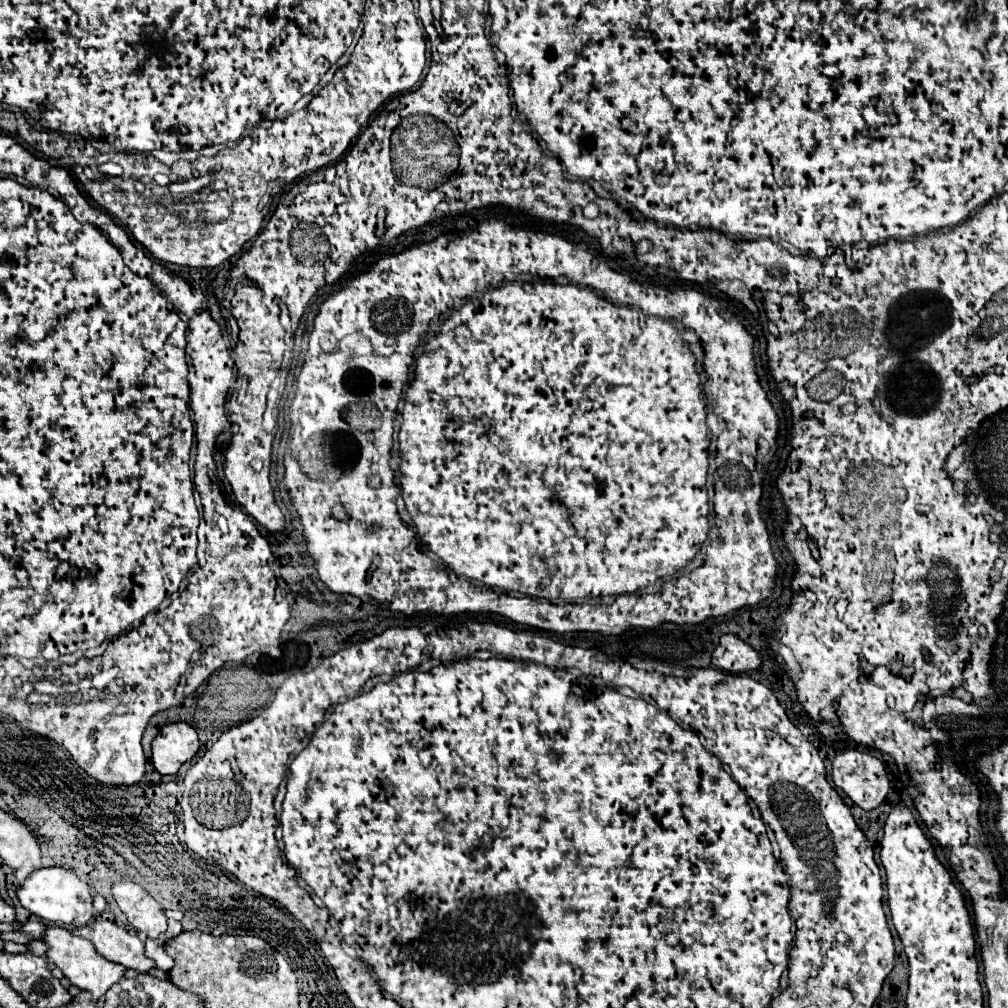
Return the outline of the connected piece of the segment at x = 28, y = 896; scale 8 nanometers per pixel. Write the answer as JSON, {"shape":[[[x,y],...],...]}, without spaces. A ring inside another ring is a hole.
{"shape":[[[39,868],[33,874],[25,878],[25,882],[17,888],[17,898],[31,914],[43,918],[45,922],[55,924],[67,924],[67,926],[83,926],[87,924],[95,910],[93,910],[93,898],[89,892],[89,886],[81,882],[71,870],[67,868]]]}

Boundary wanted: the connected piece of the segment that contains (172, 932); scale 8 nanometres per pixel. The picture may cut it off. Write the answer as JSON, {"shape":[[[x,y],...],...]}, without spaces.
{"shape":[[[168,919],[167,930],[159,936],[159,939],[166,943],[168,940],[178,936],[182,931],[183,928],[179,921]]]}

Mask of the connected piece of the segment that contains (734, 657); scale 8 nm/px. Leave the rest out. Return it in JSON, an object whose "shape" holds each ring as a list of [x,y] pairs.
{"shape":[[[725,634],[719,640],[719,646],[715,648],[711,662],[719,670],[727,672],[751,672],[761,668],[761,654],[753,650],[747,642],[733,634]]]}

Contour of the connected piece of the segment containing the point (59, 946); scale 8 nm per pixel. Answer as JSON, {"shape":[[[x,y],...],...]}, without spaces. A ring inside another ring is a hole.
{"shape":[[[49,926],[47,936],[45,936],[45,944],[49,946],[47,958],[53,960],[55,966],[59,966],[63,970],[63,974],[69,978],[69,982],[79,986],[81,990],[89,990],[95,998],[103,996],[113,984],[121,982],[125,972],[127,972],[125,966],[105,960],[89,940],[85,940],[81,936],[75,936],[75,934],[71,934],[69,930],[65,930],[61,926]]]}

